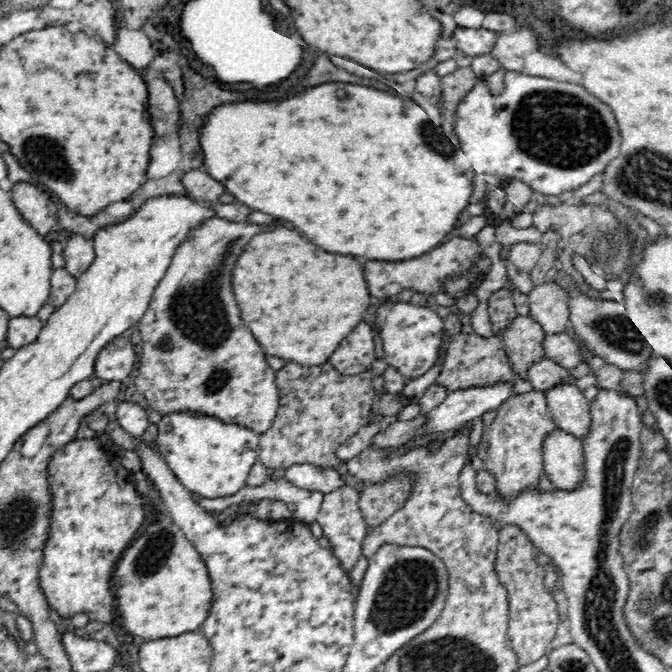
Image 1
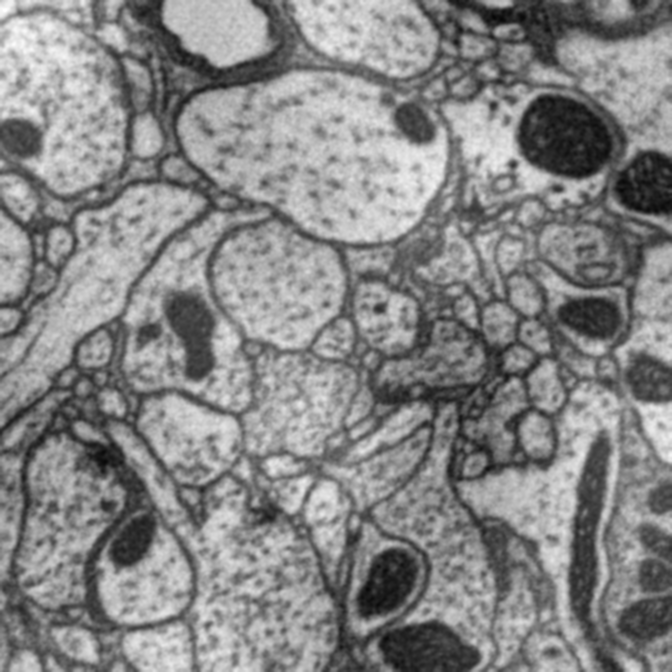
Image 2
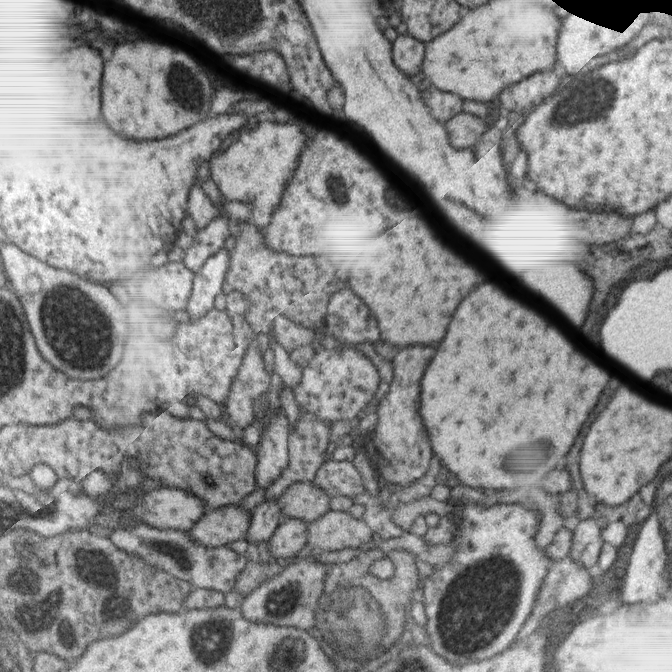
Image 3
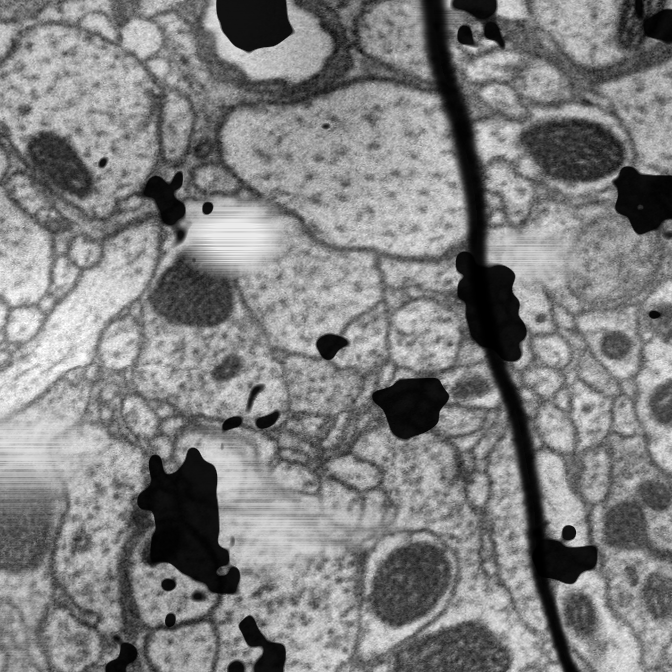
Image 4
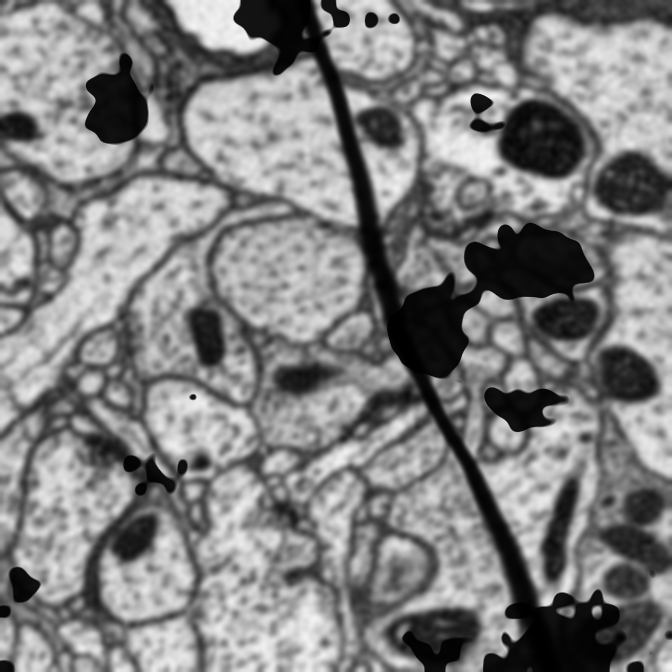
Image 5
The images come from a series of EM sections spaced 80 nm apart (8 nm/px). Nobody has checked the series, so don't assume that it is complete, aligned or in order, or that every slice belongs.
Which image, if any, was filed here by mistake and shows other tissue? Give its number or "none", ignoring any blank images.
none

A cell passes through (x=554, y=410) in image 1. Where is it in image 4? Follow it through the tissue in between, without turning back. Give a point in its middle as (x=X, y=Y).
(x=555, y=428)

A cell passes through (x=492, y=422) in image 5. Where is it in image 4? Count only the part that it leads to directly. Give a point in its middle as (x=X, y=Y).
(x=564, y=513)

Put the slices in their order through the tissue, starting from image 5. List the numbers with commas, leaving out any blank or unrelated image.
5, 2, 1, 3, 4

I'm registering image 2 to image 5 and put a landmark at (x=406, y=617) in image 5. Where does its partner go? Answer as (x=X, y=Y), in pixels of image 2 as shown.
(x=387, y=624)

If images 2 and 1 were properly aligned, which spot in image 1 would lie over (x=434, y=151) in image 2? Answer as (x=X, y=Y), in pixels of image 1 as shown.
(x=448, y=162)

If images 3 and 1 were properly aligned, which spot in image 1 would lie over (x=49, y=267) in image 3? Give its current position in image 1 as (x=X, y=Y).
(x=356, y=639)

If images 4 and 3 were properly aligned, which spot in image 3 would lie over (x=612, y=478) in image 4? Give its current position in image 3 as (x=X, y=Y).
(x=142, y=578)

